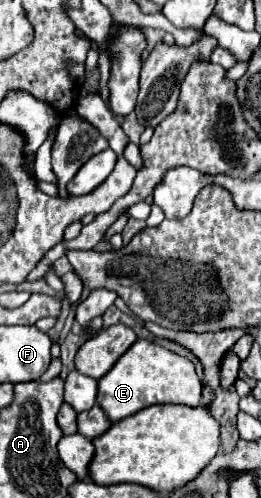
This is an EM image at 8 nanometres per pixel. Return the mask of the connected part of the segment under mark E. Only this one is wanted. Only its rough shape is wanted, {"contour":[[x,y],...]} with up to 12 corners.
{"contour":[[137,340],[97,382],[117,422],[153,404],[199,406],[193,362]]}

